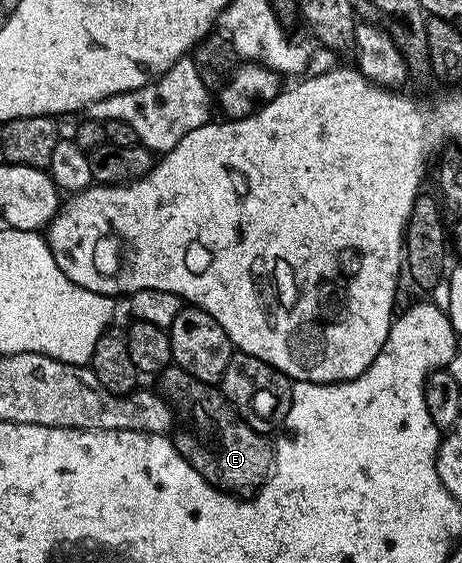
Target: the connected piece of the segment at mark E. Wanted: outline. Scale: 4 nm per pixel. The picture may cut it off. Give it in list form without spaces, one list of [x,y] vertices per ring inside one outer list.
[[[175,364],[161,370],[158,381],[158,393],[174,415],[178,452],[210,485],[225,492],[252,492],[268,481],[274,465],[273,443],[242,421],[213,383],[198,380]]]

